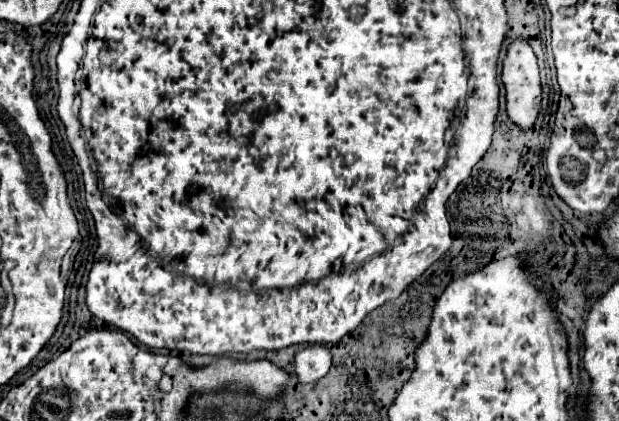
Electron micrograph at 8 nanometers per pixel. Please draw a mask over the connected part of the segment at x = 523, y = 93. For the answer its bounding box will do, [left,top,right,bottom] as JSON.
[502,38,542,130]

